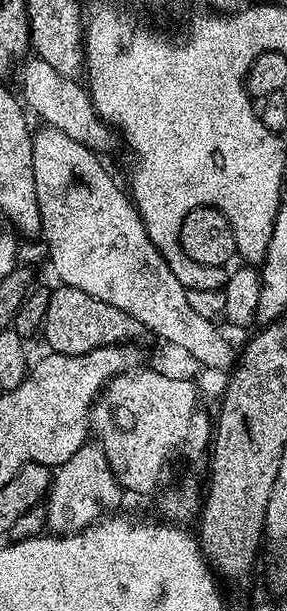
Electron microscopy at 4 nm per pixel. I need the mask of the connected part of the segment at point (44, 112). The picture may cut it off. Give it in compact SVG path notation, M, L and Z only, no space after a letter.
M27 58L20 64L23 65L19 68L18 95L32 113L35 111L40 116L44 125L59 128L69 138L94 150L102 150L101 148L110 142L112 129L107 121L99 117L88 89L78 79L61 75L57 70L53 70L53 66L49 66L49 62L38 58Z

